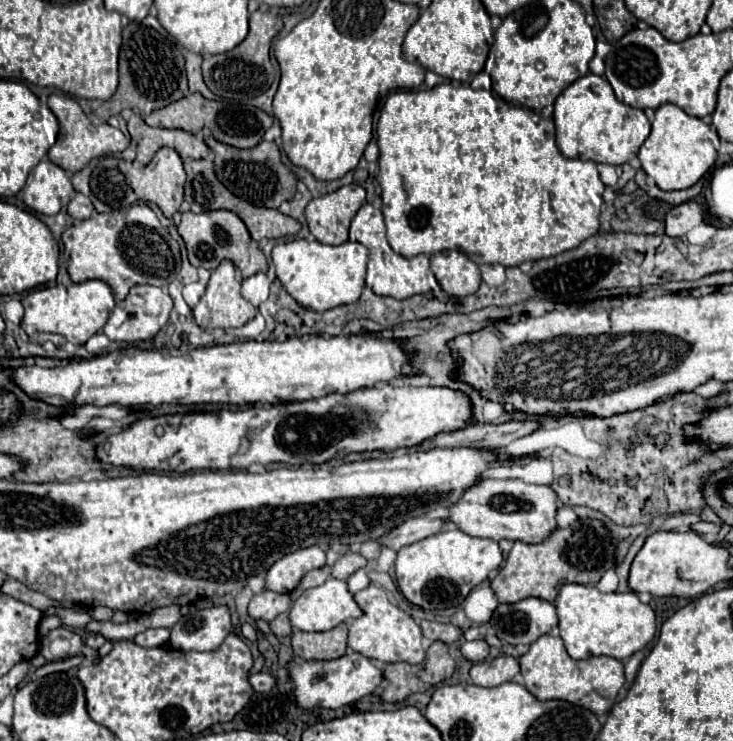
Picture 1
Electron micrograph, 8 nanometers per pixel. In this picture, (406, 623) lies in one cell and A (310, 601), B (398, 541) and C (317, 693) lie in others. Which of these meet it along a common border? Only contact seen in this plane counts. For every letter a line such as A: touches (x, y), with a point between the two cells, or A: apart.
A: touches (358, 606)
B: apart
C: touches (360, 653)

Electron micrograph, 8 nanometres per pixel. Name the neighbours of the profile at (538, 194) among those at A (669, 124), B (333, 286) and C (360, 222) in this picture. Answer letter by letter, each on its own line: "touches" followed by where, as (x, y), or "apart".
A: apart
B: apart
C: touches (390, 245)

